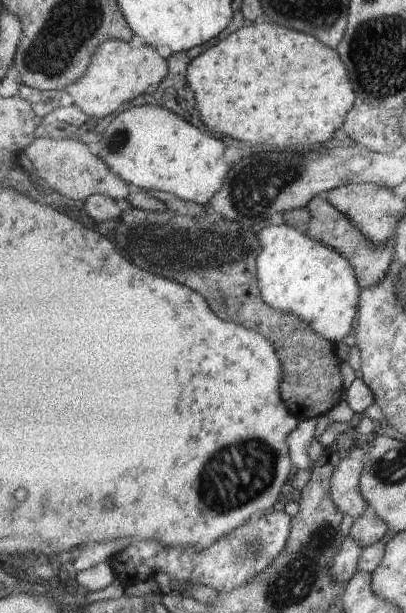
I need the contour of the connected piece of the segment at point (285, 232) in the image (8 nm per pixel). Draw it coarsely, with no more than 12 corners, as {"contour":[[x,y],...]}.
{"contour":[[256,232],[261,301],[341,343],[360,291],[337,251]]}

